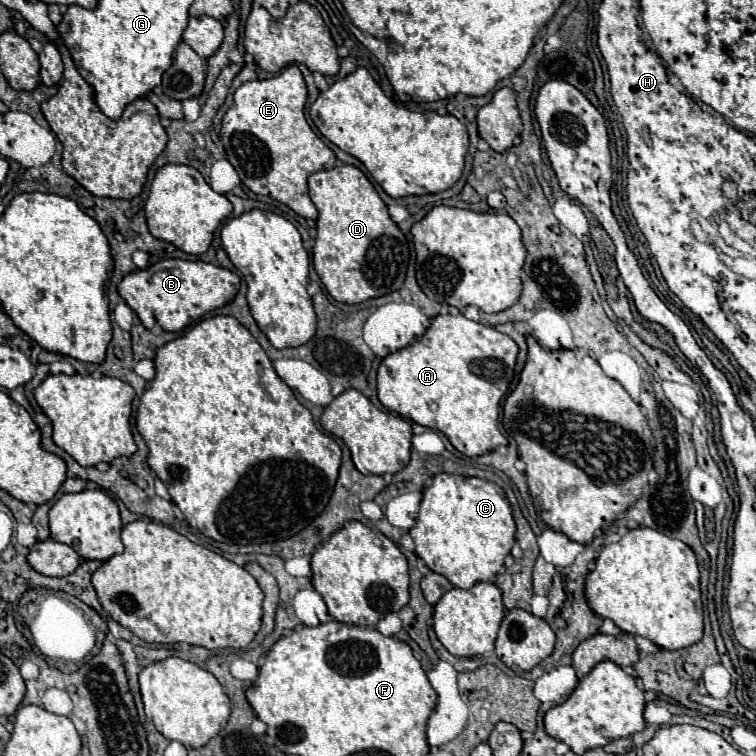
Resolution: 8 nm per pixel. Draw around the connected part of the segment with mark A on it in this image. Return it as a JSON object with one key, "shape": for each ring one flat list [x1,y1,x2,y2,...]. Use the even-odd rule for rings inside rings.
{"shape":[[438,314,432,318,426,334,414,344,386,356,378,368,378,400,384,408,414,420,420,426,440,430,448,436,452,446,464,456,476,458,486,452,496,450,496,446,506,446,508,440,498,430,500,400,510,388,510,376,514,374,518,356,518,344,498,332,492,326,472,322,462,314]]}

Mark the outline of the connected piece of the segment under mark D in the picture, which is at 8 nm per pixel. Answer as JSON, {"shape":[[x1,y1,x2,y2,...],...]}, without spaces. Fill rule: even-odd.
{"shape":[[340,164,332,170,312,174,308,178,308,188,310,198,318,208,318,236,312,248,312,264,330,296,344,304,360,304,364,300,398,290,406,278,410,246,398,224,392,222,386,204,378,196,372,182,366,178,366,174,356,166]]}

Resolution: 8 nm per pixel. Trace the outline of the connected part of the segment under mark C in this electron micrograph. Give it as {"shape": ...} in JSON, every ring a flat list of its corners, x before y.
{"shape":[[436,474,422,494,420,514,410,536,416,544,416,554,432,572,446,576,456,588,468,590,500,572,504,558,512,550,514,532,512,510,500,486,482,478]]}

